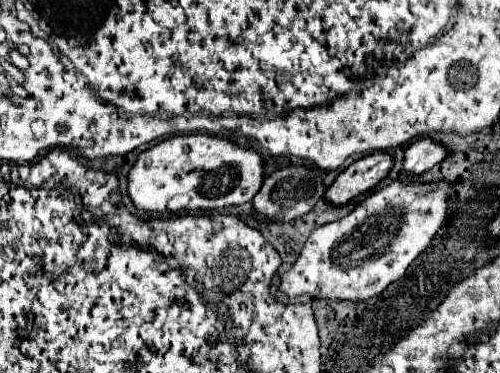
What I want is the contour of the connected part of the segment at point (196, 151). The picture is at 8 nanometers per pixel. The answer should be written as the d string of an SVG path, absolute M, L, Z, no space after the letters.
M209 134L173 136L173 138L167 138L155 146L151 146L149 150L145 150L139 156L139 160L135 162L135 166L129 172L129 196L135 204L135 208L145 210L145 212L168 212L168 202L175 197L181 202L185 197L191 198L185 210L213 210L213 208L251 202L253 196L259 192L263 178L265 178L263 160L251 148L241 148L227 138L209 136Z

